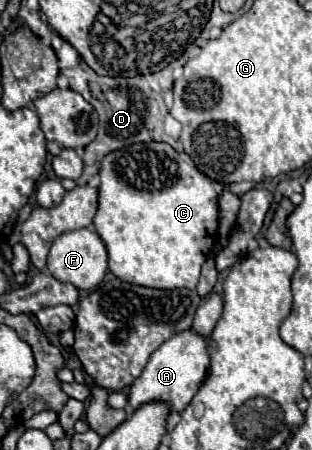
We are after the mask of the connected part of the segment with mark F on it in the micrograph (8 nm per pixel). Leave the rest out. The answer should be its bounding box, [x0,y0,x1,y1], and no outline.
[46,228,108,290]

